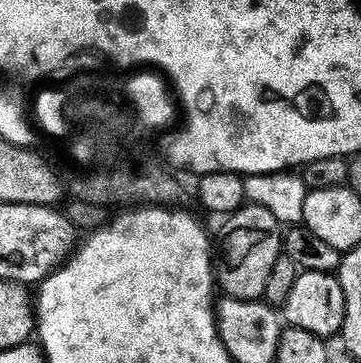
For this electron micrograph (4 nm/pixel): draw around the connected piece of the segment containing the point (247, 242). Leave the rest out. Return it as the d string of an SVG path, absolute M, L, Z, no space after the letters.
M246 203L225 218L216 261L216 283L225 296L238 300L260 299L274 262L283 250L282 225L265 206Z

